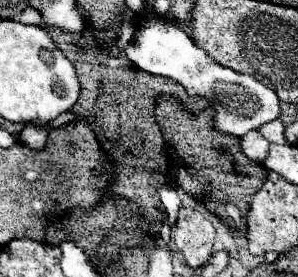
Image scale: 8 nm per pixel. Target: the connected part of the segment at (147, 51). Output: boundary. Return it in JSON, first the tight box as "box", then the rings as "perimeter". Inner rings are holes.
{"box":[125,18,279,138],"perimeter":[[[153,18],[141,24],[135,38],[125,48],[125,56],[143,71],[177,80],[189,96],[209,100],[215,112],[213,126],[223,134],[241,138],[249,130],[257,130],[259,126],[279,116],[279,98],[271,88],[257,82],[253,76],[239,74],[217,64],[201,48],[197,48],[183,30],[173,24],[165,24],[161,18]]]}

